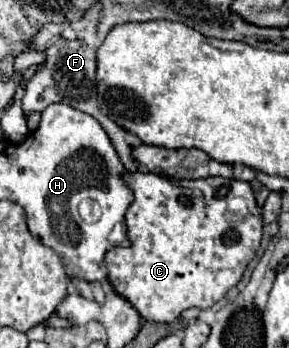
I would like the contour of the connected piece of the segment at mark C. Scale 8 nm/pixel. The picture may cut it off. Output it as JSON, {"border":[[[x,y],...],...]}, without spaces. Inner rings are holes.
{"border":[[[126,172],[126,182],[136,196],[124,218],[132,244],[106,252],[108,280],[114,290],[150,322],[172,324],[188,308],[212,308],[242,280],[248,262],[260,248],[264,222],[250,184],[226,178],[178,180],[152,172]]]}

